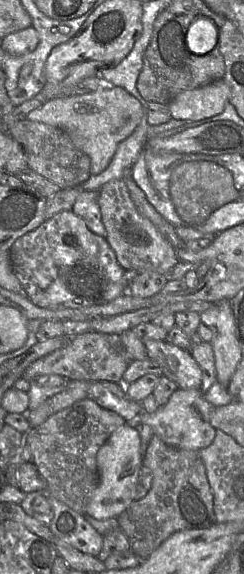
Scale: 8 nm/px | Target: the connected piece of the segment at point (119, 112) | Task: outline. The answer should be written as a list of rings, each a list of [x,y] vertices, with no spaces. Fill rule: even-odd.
[[[104,85],[90,91],[46,100],[25,118],[67,132],[75,147],[90,157],[91,175],[97,175],[108,167],[119,143],[129,137],[139,125],[144,115],[144,107],[121,87]]]

